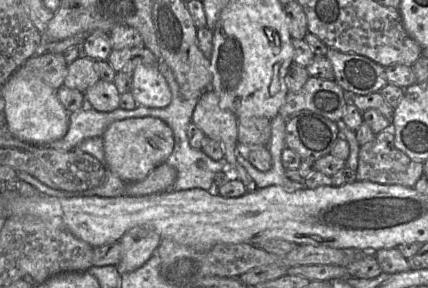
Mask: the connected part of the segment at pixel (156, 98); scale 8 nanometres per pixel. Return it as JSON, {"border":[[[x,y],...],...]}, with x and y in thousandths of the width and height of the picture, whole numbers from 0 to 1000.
{"border":[[[325,222],[308,253],[306,323],[322,368],[383,375],[402,347],[395,295],[369,233]]]}

